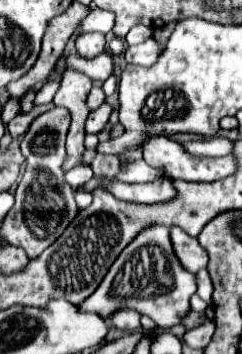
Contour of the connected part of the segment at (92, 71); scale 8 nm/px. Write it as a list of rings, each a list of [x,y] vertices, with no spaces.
[[[78,26],[73,34],[71,34],[71,38],[69,38],[69,42],[67,42],[67,46],[65,46],[65,50],[63,50],[63,56],[67,56],[67,58],[65,58],[65,66],[63,66],[63,68],[55,66],[53,72],[47,76],[47,80],[33,84],[27,92],[33,92],[33,94],[41,92],[41,88],[43,88],[47,82],[59,80],[61,74],[63,74],[65,70],[77,70],[77,72],[83,72],[83,74],[87,74],[87,76],[89,76],[91,80],[95,80],[95,82],[105,82],[105,80],[111,76],[111,72],[113,72],[113,56],[111,56],[111,53],[103,52],[99,56],[93,58],[93,60],[79,58],[75,46],[79,32],[80,26]]]

